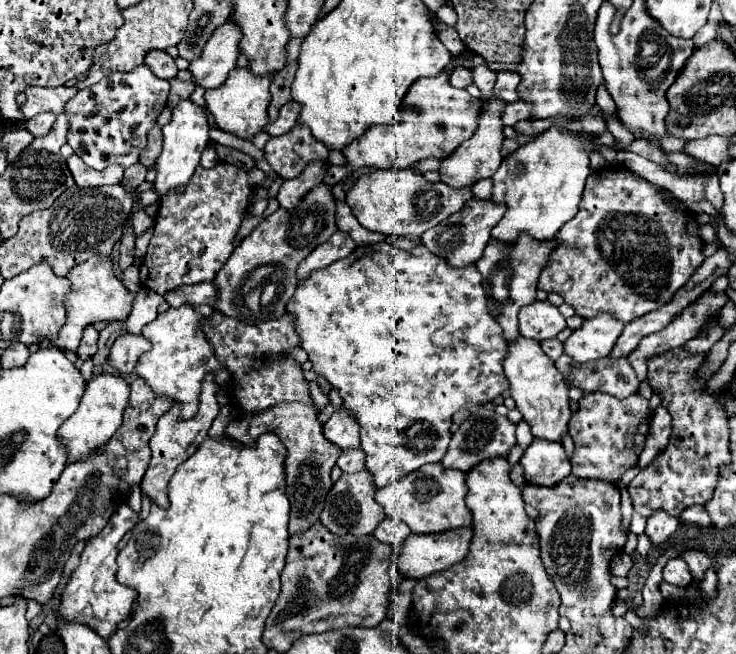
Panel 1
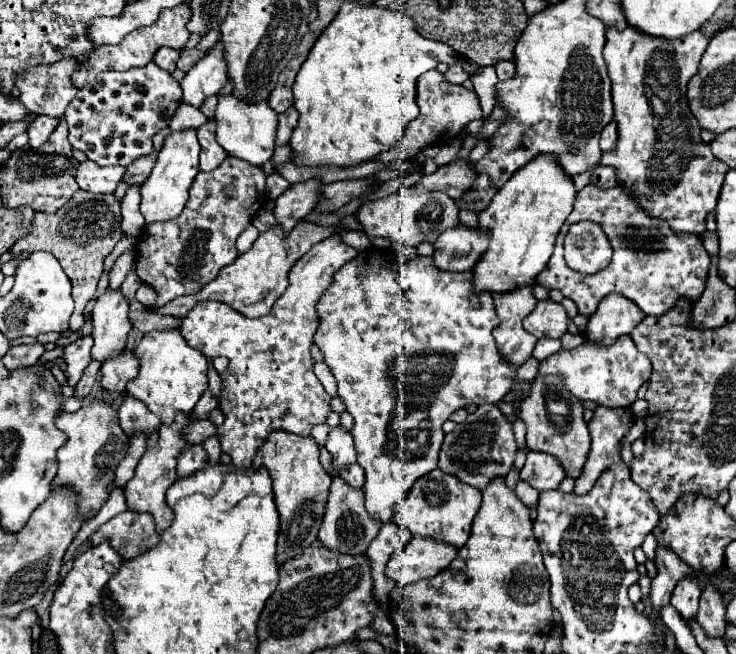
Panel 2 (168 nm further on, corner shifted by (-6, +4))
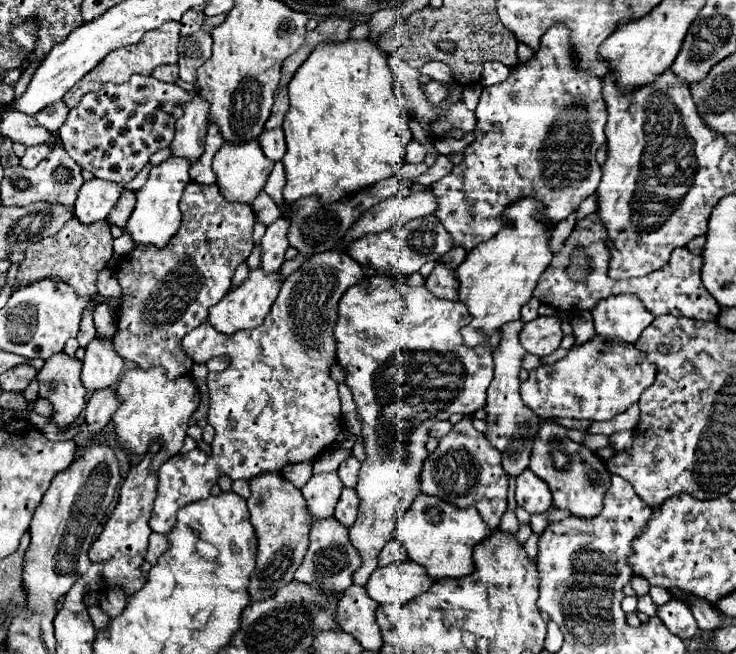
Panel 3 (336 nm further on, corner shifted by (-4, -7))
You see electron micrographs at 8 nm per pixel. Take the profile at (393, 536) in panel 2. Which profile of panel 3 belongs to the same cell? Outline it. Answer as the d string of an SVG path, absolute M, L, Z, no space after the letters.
M392 537L384 549L380 551L378 555L378 567L386 567L390 563L396 563L396 561L406 561L408 559L408 553L404 551L404 545L396 541L396 537Z

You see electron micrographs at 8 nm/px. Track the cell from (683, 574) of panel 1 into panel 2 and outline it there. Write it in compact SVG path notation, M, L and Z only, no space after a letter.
M682 580L670 598L670 604L676 608L676 612L684 618L684 622L692 620L698 612L698 600L700 600L700 588L698 580Z

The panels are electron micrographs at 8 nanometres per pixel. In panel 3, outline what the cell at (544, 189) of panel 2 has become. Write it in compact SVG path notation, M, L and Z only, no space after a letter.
M518 199L512 207L508 207L508 211L504 211L504 219L508 219L508 227L498 231L492 239L488 239L488 243L480 243L476 251L470 251L464 263L456 269L460 281L460 301L466 303L472 315L472 323L462 331L468 347L476 347L484 335L490 337L490 349L496 347L500 325L520 319L520 309L528 303L540 275L552 261L550 237L554 227L548 227L548 223L540 219L538 199Z

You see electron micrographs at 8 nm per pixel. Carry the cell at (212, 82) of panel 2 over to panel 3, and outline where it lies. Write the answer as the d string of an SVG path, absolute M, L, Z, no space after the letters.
M194 91L192 99L184 105L184 115L176 121L176 137L172 139L172 155L198 159L204 151L204 135L208 129L208 103Z

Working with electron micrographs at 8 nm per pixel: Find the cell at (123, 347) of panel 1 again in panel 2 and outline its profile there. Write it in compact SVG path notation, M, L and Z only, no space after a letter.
M122 352L122 356L116 356L114 360L108 360L100 368L100 386L106 392L124 392L126 384L134 380L138 372L138 362L134 360L132 352Z

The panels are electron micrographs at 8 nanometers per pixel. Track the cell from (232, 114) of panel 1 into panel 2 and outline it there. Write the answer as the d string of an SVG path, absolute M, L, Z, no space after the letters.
M232 94L218 96L218 108L216 108L216 142L226 150L228 156L240 158L252 166L264 166L276 148L276 124L278 114L262 102L262 104L242 104L240 100L234 100Z

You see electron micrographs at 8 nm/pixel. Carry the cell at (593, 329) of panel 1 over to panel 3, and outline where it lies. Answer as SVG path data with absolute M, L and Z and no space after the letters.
M616 295L602 299L594 309L594 329L596 335L606 341L626 341L634 343L640 333L654 321L654 317L644 309L642 301L634 295Z

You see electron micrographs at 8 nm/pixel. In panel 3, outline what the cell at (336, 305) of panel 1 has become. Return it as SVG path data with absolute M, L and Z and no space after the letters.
M382 275L364 277L360 283L350 287L338 303L338 319L334 325L336 361L346 373L344 383L350 387L356 403L366 451L356 485L356 493L360 497L358 519L350 527L350 541L364 561L352 577L356 585L366 585L370 573L376 569L380 549L392 539L398 519L420 493L420 467L424 467L424 459L428 457L428 423L450 419L454 413L472 415L474 411L484 409L486 389L494 375L494 363L492 351L488 351L484 343L474 349L464 345L460 329L470 321L472 317L464 303L436 299L424 285L406 287L402 291L396 287L394 280Z

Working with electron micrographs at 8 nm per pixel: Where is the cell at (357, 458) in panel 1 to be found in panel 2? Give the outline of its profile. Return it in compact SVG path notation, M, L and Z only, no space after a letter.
M352 464L350 468L346 468L346 470L342 470L342 476L340 476L348 486L352 486L352 488L362 488L364 486L364 472L362 472L362 468L358 466L358 464Z

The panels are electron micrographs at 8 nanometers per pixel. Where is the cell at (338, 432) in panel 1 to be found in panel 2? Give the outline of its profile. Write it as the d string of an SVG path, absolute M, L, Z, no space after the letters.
M332 428L330 430L328 442L326 442L326 450L332 454L332 464L334 464L334 472L330 474L332 478L338 476L342 468L346 468L346 466L356 462L354 438L344 428Z

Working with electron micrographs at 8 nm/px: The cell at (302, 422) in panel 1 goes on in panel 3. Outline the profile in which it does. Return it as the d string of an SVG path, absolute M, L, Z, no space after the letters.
M280 471L260 473L252 477L250 491L252 495L248 497L248 511L252 515L250 523L254 525L258 537L258 559L256 569L250 575L248 593L252 597L252 603L256 603L260 599L272 597L280 587L288 585L294 579L294 573L302 565L302 559L308 551L312 515L308 515L302 491L284 479Z

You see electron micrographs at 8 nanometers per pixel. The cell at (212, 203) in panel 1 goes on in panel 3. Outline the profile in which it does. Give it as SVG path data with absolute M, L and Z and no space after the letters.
M190 181L180 199L182 225L168 247L136 247L124 255L116 279L124 289L114 349L120 357L140 367L162 365L168 379L192 369L192 359L182 351L182 337L204 323L208 309L232 287L236 267L252 251L252 227L256 221L252 205L232 203L214 185Z

